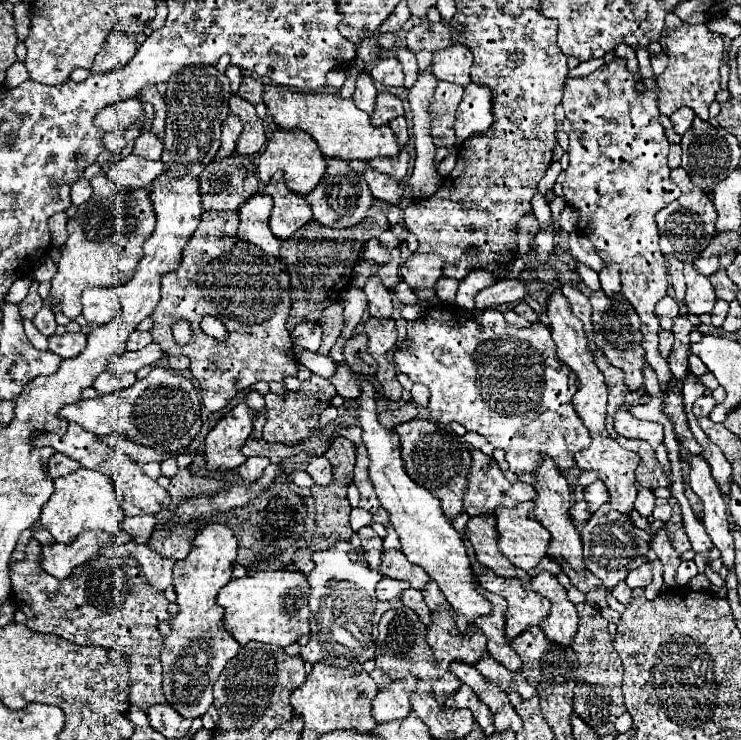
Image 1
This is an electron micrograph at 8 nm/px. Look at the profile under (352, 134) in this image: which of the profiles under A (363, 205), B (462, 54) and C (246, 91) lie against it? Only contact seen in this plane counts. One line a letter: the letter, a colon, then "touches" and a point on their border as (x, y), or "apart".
A: touches (337, 157)
B: apart
C: touches (263, 94)

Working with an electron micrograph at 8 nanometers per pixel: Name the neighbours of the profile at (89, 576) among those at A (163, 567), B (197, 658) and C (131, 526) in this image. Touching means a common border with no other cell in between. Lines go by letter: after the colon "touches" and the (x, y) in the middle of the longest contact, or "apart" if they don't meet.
A: touches (138, 567)
B: touches (161, 649)
C: apart

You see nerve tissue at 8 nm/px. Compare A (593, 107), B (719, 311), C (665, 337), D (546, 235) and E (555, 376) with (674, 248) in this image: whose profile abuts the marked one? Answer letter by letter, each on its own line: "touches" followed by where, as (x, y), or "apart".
A: touches (662, 208)
B: apart
C: apart
D: apart
E: apart

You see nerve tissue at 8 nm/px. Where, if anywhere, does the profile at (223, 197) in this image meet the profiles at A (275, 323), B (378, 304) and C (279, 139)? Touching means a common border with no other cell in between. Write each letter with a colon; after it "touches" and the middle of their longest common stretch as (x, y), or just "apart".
A: touches (220, 210)
B: apart
C: touches (257, 174)

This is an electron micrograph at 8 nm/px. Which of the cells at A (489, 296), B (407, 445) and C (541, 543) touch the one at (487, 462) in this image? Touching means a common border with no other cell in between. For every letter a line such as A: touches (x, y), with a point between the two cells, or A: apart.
A: apart
B: touches (467, 478)
C: touches (513, 507)

